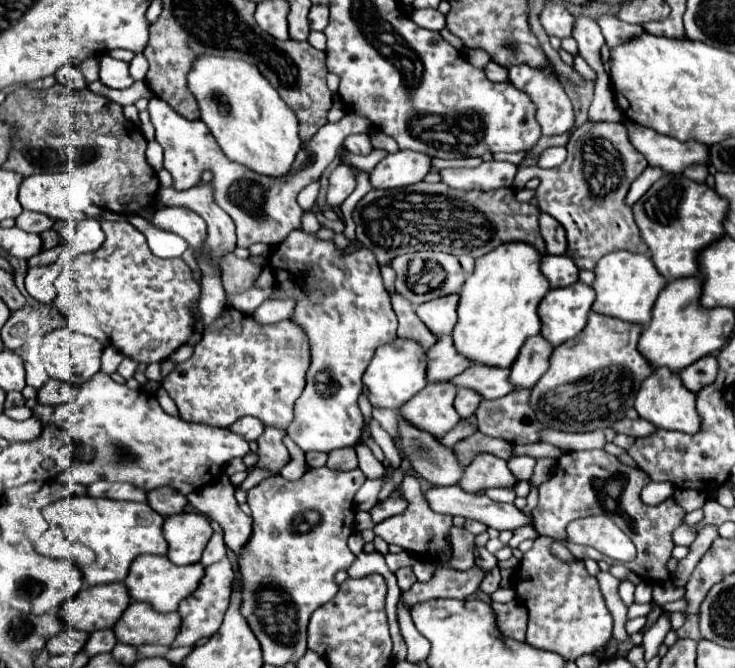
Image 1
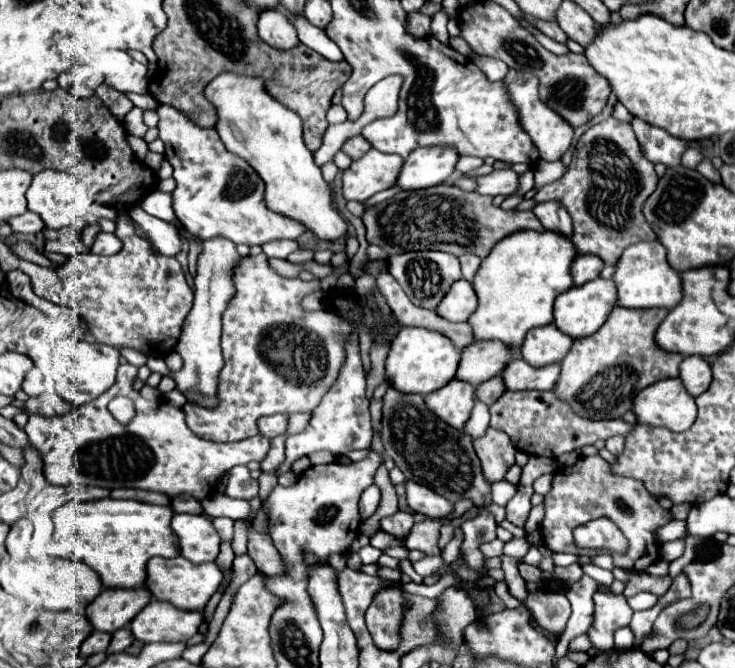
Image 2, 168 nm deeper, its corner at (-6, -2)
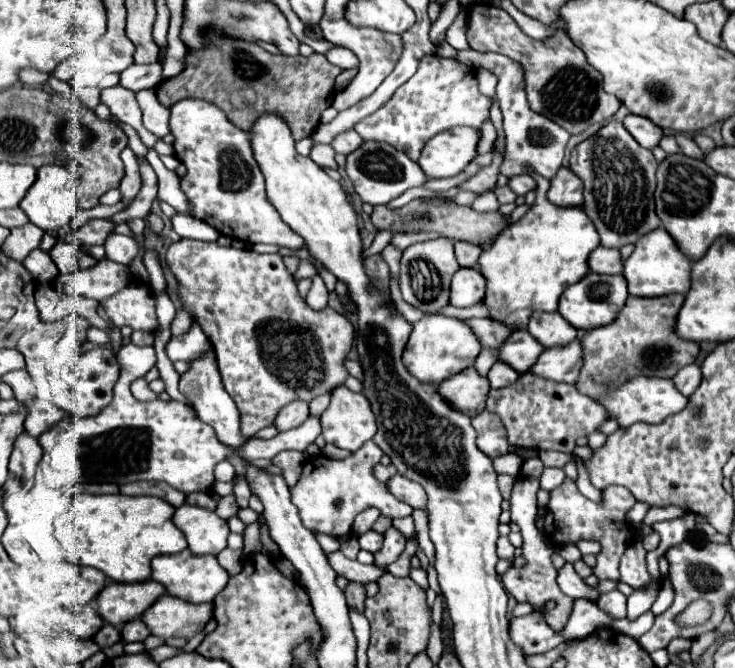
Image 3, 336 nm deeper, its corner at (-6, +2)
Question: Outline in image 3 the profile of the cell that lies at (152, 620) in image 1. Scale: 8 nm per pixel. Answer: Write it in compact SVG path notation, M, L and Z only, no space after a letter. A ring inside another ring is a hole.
M164 594L144 612L140 620L150 628L154 636L162 640L172 636L188 640L204 630L212 616L212 608L212 604L190 604Z

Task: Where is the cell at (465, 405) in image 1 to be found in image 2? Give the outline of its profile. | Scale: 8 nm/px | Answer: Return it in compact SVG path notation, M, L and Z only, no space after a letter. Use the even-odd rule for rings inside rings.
M494 376L494 378L490 378L490 380L486 380L486 382L482 382L482 384L478 386L476 396L478 396L484 404L490 406L504 390L506 390L506 386L502 384L502 376Z

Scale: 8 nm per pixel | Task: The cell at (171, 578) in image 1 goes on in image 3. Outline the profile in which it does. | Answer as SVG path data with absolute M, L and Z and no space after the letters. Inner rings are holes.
M182 550L174 556L156 556L152 560L152 580L160 582L170 596L176 596L180 600L200 604L200 602L212 602L214 596L226 586L228 572L218 564L216 556L194 556L190 550Z

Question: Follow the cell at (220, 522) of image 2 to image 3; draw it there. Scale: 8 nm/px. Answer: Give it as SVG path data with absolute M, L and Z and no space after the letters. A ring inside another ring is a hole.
M234 494L224 496L224 498L218 502L218 506L216 506L214 512L218 512L218 516L220 516L222 520L228 520L228 518L236 516L236 514L238 514L238 506L236 506L236 500L234 500Z

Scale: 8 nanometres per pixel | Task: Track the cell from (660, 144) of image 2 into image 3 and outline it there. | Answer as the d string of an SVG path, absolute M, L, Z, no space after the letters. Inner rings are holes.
M628 114L624 118L624 126L636 138L636 142L648 150L654 150L660 144L660 140L664 138L662 128L658 128L652 120L646 120L636 114Z

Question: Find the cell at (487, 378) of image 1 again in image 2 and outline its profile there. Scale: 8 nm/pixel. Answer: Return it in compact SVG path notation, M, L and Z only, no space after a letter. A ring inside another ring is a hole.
M516 358L504 368L502 376L508 390L554 390L560 376L560 364L550 364L550 368L530 368L530 364Z

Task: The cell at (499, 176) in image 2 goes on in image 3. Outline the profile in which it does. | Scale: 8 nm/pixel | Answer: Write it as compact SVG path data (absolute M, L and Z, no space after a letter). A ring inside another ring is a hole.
M518 174L518 176L512 176L512 178L508 180L508 186L512 188L512 192L514 192L514 194L524 196L528 190L536 188L536 182L534 182L528 174Z

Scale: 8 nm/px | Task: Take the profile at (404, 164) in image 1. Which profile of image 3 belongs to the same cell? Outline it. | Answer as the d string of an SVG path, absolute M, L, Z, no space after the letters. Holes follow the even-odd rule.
M452 128L434 136L420 152L418 166L428 178L456 176L476 156L480 134L472 128Z

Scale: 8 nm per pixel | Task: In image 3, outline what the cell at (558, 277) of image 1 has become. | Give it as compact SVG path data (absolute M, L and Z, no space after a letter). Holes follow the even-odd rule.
M598 246L588 258L588 266L596 274L622 274L620 252L612 250L612 248Z

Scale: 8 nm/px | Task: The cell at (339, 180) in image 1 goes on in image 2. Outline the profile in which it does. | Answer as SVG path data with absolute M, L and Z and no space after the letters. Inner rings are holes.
M370 148L362 158L354 160L348 170L344 170L344 198L366 202L376 192L396 186L402 164L404 160L398 154L384 154Z

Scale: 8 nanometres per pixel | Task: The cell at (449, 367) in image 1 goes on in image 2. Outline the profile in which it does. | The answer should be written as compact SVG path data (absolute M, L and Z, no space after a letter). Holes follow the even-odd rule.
M474 342L468 348L462 348L462 360L460 368L456 372L456 378L466 380L474 386L482 384L484 380L490 380L492 376L500 374L502 368L516 356L514 348L506 348L502 342Z

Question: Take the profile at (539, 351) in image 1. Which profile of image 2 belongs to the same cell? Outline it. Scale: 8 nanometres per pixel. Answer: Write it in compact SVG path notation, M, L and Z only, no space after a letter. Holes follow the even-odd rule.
M546 324L546 328L530 330L530 336L526 336L520 348L520 354L532 366L548 366L560 362L570 350L572 342L574 340L554 328L554 324Z

